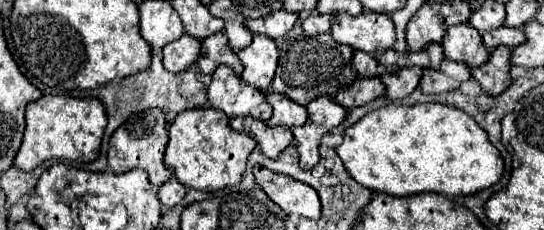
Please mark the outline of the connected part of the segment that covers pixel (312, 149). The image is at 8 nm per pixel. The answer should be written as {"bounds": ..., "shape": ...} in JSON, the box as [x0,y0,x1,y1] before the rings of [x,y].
{"bounds":[292,96,346,168],"shape":[[[328,96],[316,98],[316,102],[310,102],[306,110],[310,114],[308,122],[304,126],[292,128],[292,134],[294,134],[298,156],[300,156],[300,166],[312,168],[320,160],[318,156],[320,138],[344,120],[346,110],[334,100],[330,100]]]}

